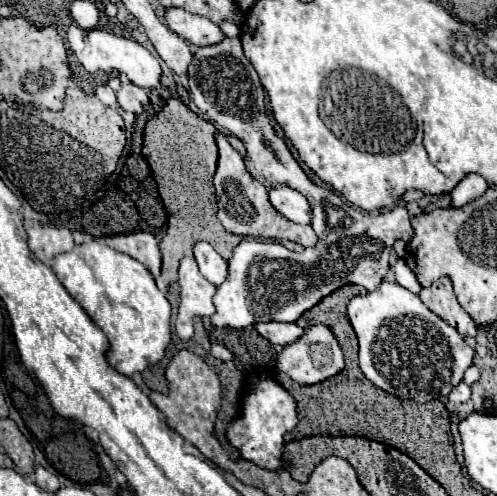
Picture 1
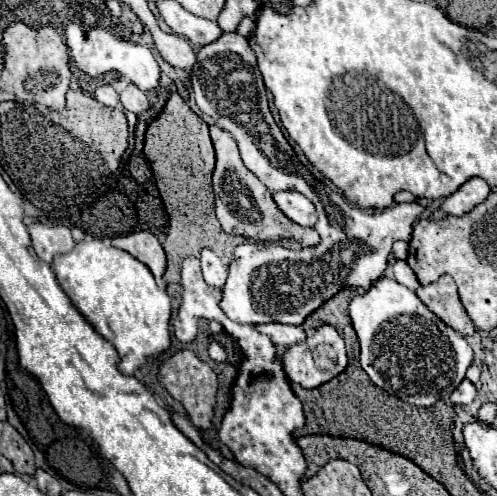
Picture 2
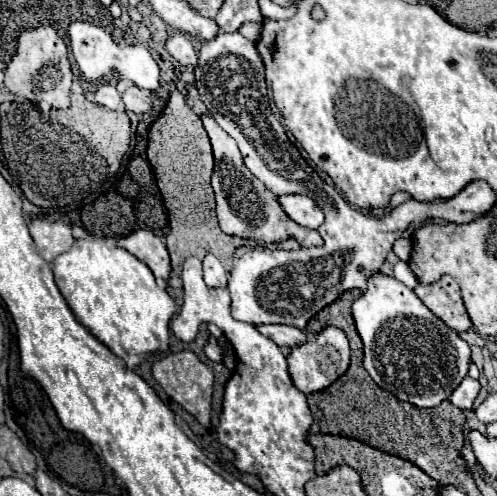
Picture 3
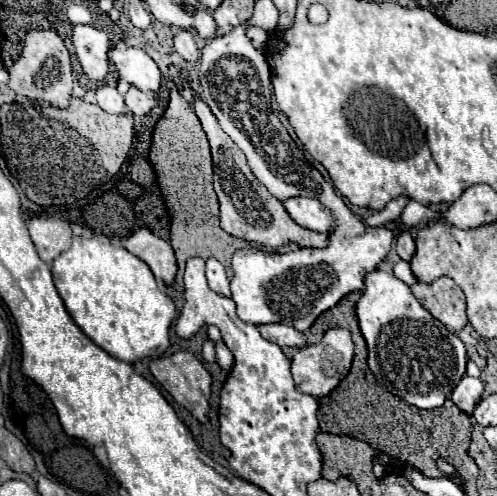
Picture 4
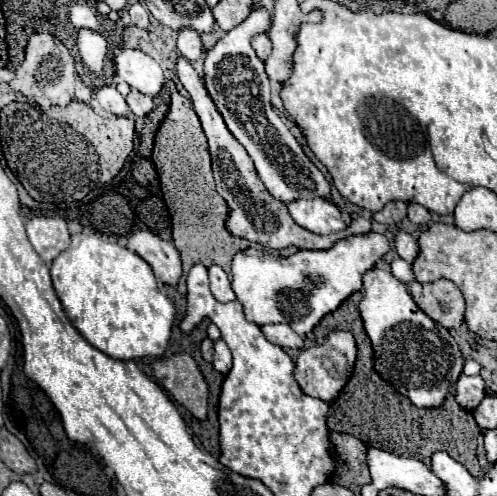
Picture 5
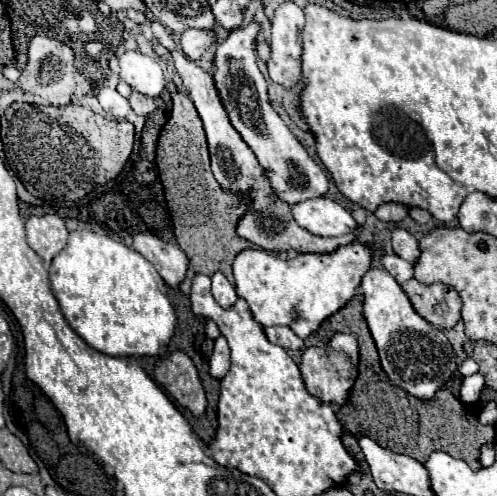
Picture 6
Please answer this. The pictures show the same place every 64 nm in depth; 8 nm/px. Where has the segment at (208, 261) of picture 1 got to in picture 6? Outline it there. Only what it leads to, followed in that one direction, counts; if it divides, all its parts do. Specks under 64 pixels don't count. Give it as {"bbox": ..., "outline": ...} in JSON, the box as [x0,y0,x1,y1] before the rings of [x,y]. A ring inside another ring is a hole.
{"bbox":[212,272,238,308],"outline":[[[216,272],[212,276],[212,294],[216,298],[216,302],[222,306],[222,308],[230,308],[236,300],[238,300],[238,294],[236,290],[232,288],[232,284],[226,280],[224,274]]]}

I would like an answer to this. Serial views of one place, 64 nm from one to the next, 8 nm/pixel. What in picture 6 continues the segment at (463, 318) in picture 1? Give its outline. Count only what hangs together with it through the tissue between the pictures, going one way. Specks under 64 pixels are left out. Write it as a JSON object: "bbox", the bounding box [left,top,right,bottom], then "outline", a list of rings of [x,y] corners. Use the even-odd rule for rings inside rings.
{"bbox":[402,280,460,328],"outline":[[[408,280],[402,290],[410,298],[414,310],[436,328],[452,328],[460,320],[460,296],[454,288],[444,284],[420,284],[418,280]]]}

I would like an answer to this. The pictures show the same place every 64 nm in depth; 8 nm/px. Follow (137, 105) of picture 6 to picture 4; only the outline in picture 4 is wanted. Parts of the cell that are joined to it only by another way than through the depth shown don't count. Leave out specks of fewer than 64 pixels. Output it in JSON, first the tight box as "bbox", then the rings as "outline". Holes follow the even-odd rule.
{"bbox":[124,88,156,116],"outline":[[[130,88],[130,90],[126,92],[126,96],[124,96],[124,102],[126,102],[126,106],[128,106],[134,114],[138,114],[138,116],[148,114],[148,112],[156,106],[156,100],[154,100],[152,96],[140,92],[138,88]]]}

